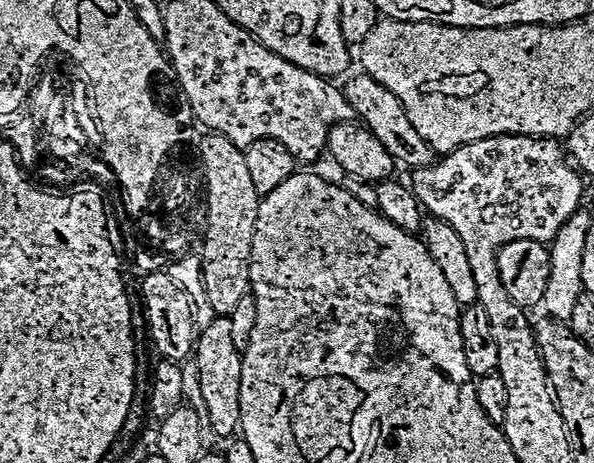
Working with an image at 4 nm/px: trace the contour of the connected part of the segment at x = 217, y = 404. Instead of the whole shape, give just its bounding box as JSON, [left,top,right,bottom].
[192,316,243,438]

